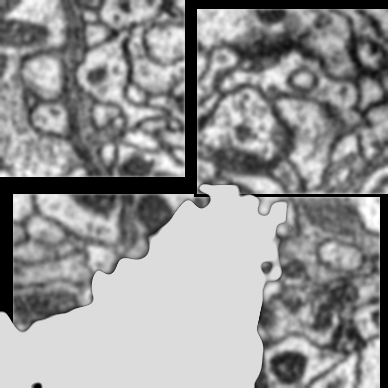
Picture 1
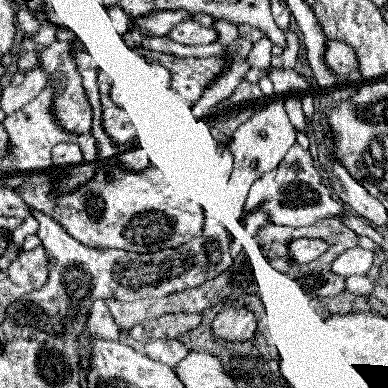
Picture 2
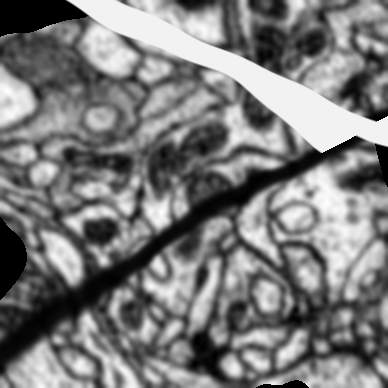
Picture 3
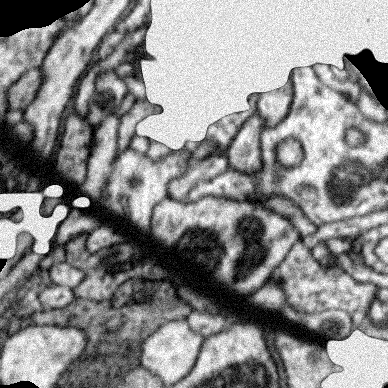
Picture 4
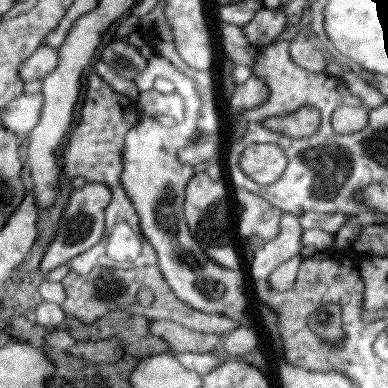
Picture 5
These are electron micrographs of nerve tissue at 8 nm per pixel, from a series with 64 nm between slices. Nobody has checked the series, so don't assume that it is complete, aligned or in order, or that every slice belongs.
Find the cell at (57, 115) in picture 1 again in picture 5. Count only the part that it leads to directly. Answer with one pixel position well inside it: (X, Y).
(43, 61)

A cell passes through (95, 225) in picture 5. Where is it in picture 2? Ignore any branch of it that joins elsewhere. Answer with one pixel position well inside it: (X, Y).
(295, 193)

